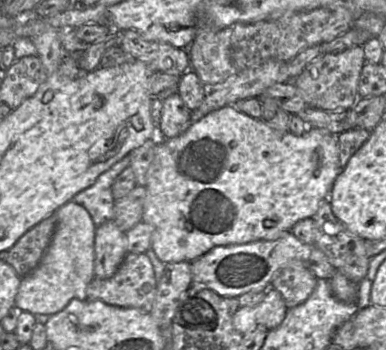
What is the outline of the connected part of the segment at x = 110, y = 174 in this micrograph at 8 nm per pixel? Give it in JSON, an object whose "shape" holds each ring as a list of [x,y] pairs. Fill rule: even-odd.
{"shape":[[[128,154],[99,175],[92,186],[72,198],[72,201],[85,207],[96,227],[108,220],[114,220],[115,200],[112,195],[112,185],[116,177],[129,165],[130,156]]]}

